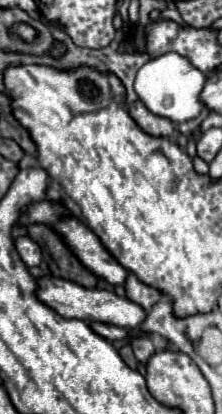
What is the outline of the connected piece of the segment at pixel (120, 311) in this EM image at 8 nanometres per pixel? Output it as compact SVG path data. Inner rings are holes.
M41 277L37 297L65 319L99 321L99 323L109 323L109 325L117 325L117 327L125 327L125 329L135 329L147 317L147 311L141 305L129 301L127 297L119 297L117 293L105 291L105 289L87 289L73 281L65 281L65 279L57 279L57 277Z

